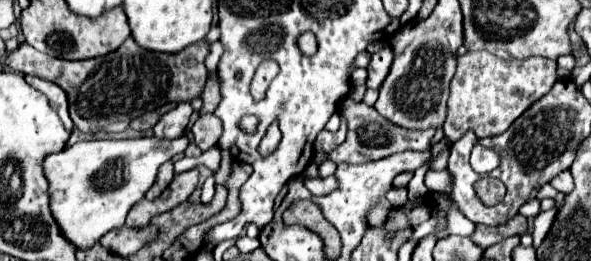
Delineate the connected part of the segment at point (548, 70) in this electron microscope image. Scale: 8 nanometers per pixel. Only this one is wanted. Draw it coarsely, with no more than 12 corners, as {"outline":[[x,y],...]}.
{"outline":[[547,58],[457,60],[443,134],[503,134],[557,80]]}

